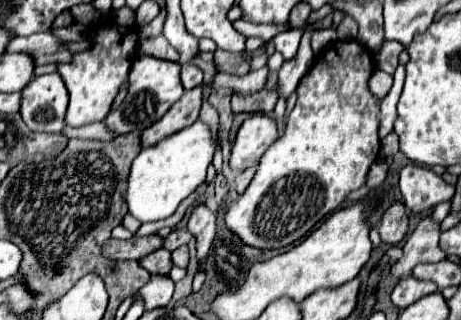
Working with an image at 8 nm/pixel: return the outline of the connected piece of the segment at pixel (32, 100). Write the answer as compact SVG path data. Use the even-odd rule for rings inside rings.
M59 73L35 77L21 99L21 117L31 131L59 133L65 129L67 89Z

